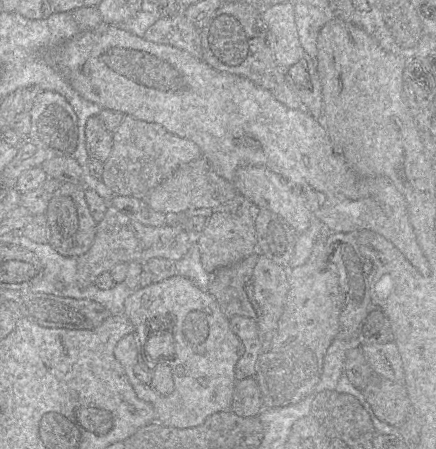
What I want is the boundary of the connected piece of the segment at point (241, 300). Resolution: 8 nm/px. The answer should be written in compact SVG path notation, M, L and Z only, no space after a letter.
M257 251L234 264L210 273L206 291L214 297L228 319L240 315L257 322L260 316L253 292L253 270L258 255Z

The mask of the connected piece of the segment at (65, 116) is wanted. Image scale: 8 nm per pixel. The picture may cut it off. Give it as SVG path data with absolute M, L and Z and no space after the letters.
M41 91L30 108L31 130L28 136L41 143L54 156L71 156L78 143L78 118L72 106L61 94L53 91Z

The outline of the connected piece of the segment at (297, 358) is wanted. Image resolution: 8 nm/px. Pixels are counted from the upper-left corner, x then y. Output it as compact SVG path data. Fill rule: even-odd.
M327 232L321 234L312 249L307 262L288 269L289 290L284 311L278 321L276 332L267 350L260 353L254 378L260 388L263 407L285 407L298 403L312 393L318 383L326 351L340 331L341 291L338 276L326 256Z

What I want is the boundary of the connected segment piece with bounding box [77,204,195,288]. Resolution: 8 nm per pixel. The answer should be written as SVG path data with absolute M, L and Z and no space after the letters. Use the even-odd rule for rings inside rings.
M109 204L104 218L97 224L91 248L77 259L78 284L83 288L94 284L99 275L109 272L119 263L139 262L144 264L152 258L165 258L176 262L186 255L194 242L194 237L177 225L160 227L143 225Z

